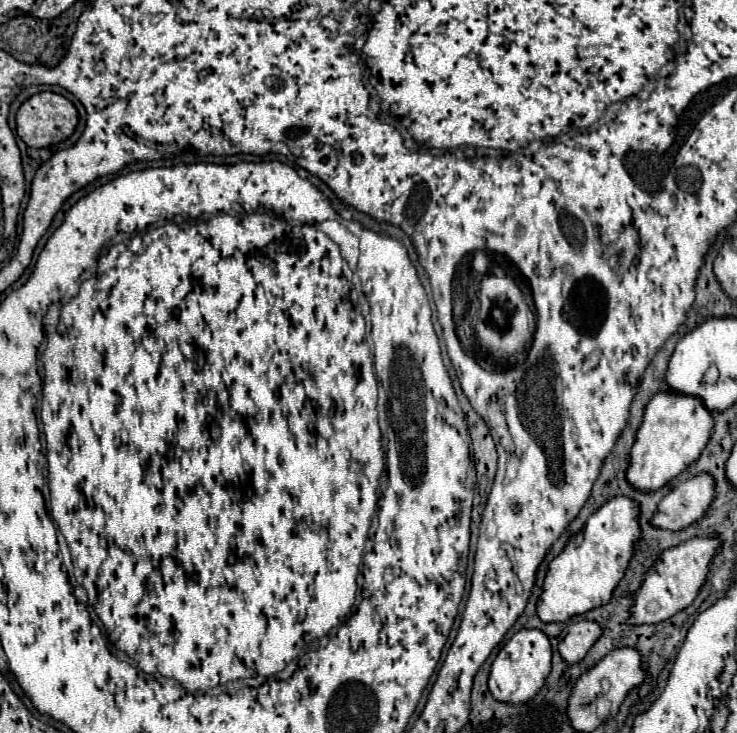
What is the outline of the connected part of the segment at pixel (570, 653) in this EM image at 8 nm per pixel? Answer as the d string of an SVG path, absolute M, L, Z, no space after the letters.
M592 621L570 623L558 637L558 653L566 663L578 663L600 637L600 627Z

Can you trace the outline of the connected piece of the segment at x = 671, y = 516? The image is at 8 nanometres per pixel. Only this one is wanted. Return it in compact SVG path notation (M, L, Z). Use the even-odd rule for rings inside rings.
M712 475L692 477L678 487L674 487L668 495L658 503L658 511L650 523L658 529L680 531L694 521L698 521L714 499L714 479Z

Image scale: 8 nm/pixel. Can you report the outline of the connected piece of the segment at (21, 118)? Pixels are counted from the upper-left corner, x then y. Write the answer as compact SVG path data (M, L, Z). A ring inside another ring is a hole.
M42 91L32 95L28 101L24 101L16 113L16 133L28 147L48 147L54 143L60 143L68 139L78 125L78 111L76 107L62 95Z

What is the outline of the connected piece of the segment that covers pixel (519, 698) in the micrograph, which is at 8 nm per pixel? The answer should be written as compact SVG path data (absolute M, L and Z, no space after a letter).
M520 629L500 649L500 653L496 655L490 667L488 689L492 697L504 703L526 703L544 685L546 675L550 673L550 661L552 661L552 649L550 649L548 637L538 629Z

